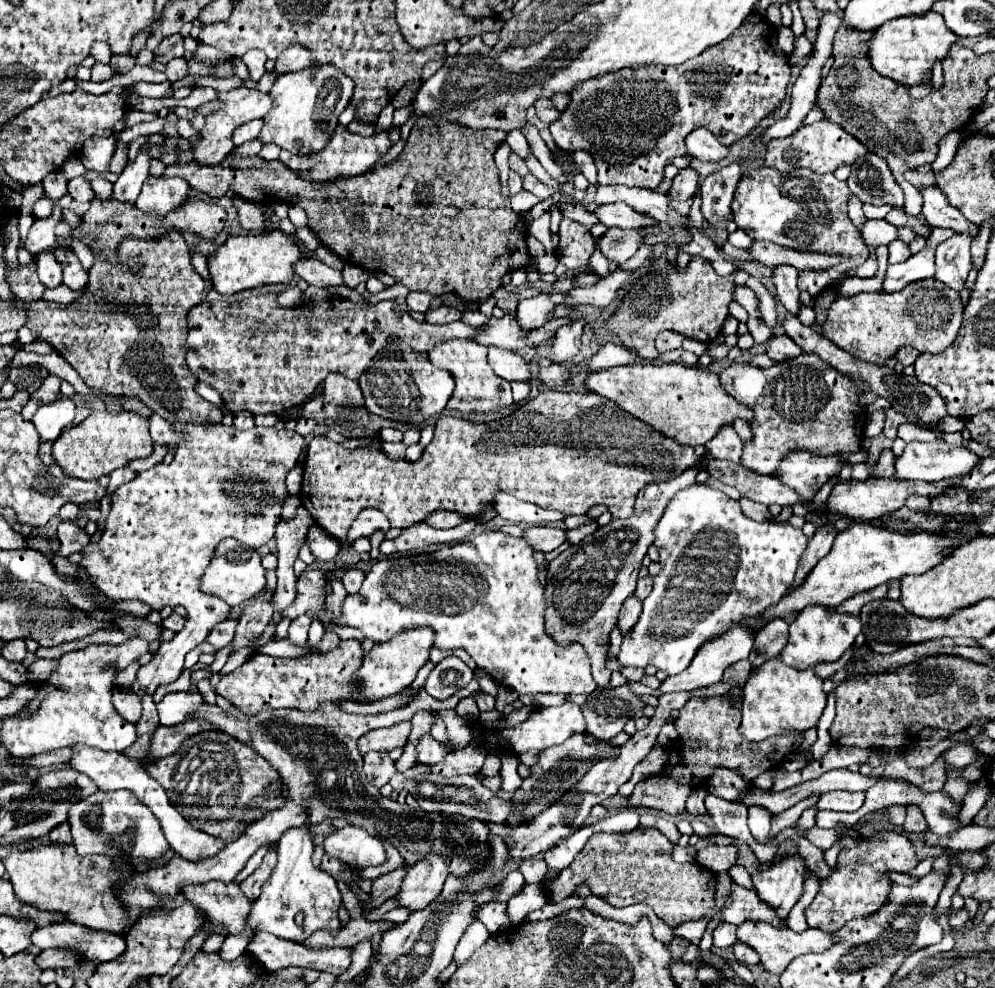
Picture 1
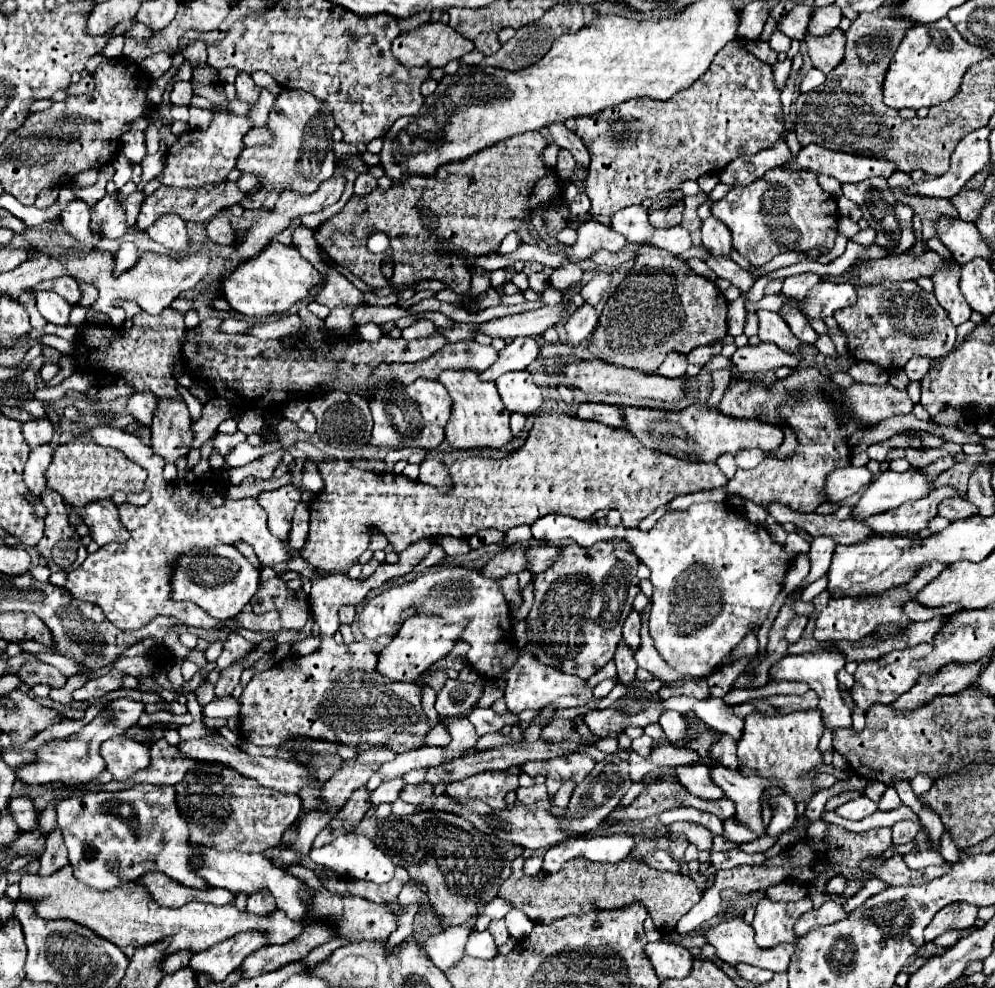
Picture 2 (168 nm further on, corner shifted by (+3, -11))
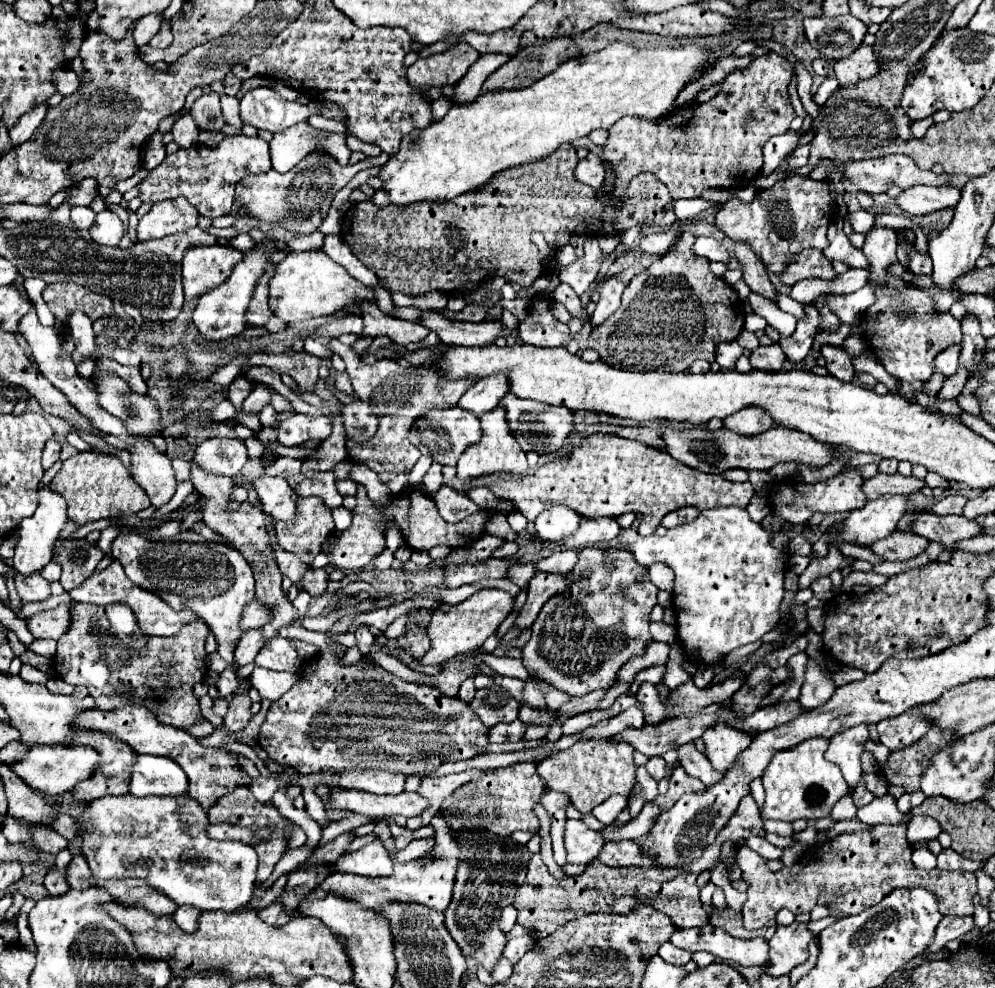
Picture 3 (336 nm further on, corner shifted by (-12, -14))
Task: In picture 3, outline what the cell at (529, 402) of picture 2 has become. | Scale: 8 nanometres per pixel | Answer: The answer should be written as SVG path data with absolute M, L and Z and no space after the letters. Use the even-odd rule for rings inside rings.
M506 394L502 404L508 412L510 430L520 440L520 446L522 446L524 452L528 452L528 450L536 450L538 454L556 452L562 446L564 438L574 432L574 426L572 426L574 420L570 416L570 410L564 408L564 406L540 404L536 400L520 400L518 396L512 396L512 394Z

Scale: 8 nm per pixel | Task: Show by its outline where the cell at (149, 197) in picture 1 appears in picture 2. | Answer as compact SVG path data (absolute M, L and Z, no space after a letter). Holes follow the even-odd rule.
M159 217L149 229L147 235L161 243L165 249L169 249L173 255L185 255L187 247L191 243L189 235L187 235L187 227L181 221L181 217Z

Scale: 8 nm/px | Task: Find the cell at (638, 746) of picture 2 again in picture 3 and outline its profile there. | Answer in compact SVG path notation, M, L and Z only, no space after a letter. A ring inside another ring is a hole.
M652 756L652 758L648 760L648 764L646 764L648 774L650 774L656 782L664 776L664 768L666 768L666 762L664 762L662 756Z

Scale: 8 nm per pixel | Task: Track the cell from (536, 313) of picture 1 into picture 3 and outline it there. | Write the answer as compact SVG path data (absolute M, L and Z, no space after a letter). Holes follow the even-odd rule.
M498 372L498 376L486 376L484 380L478 380L458 402L458 406L472 410L476 416L482 416L484 412L492 410L500 398L508 394L508 376L504 372Z

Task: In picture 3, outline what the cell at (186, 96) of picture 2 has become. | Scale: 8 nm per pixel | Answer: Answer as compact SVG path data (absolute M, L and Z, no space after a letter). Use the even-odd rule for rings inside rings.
M204 92L190 110L192 118L202 130L220 130L224 126L220 98L216 92Z

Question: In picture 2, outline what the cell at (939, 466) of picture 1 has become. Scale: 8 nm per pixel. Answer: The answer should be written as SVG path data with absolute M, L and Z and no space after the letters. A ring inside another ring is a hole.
M911 469L907 473L885 471L865 489L861 499L853 505L851 519L865 521L871 515L891 511L907 501L927 497L929 491L931 483L919 469Z

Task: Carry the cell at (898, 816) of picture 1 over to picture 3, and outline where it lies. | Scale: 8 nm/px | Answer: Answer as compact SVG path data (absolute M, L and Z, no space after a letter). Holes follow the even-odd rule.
M874 826L872 830L860 830L852 834L838 834L836 838L816 844L804 852L804 856L792 864L790 868L784 866L778 872L768 870L766 862L758 852L750 850L748 846L742 846L736 856L736 864L742 868L742 878L748 882L746 890L746 904L742 908L742 918L744 918L744 928L748 930L758 930L762 928L768 920L776 916L780 908L788 908L794 914L798 912L810 912L816 904L834 904L840 914L858 914L864 908L870 908L878 904L888 892L896 888L908 888L908 886L924 886L930 892L934 892L940 898L940 912L954 914L954 916L970 916L974 912L972 898L976 894L976 876L966 870L954 870L954 872L942 872L936 868L936 874L924 874L920 872L912 863L912 850L906 840L906 826Z

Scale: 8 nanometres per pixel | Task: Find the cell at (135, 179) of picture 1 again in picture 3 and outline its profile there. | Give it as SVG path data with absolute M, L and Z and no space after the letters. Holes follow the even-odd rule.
M110 208L98 212L94 226L90 228L92 240L96 244L104 244L104 246L118 246L124 234L126 234L126 230L124 230L122 220Z

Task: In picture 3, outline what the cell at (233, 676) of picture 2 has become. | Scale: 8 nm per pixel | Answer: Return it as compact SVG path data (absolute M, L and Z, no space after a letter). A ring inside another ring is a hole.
M248 692L236 694L236 696L232 698L232 702L230 702L230 706L228 706L226 716L224 716L224 726L226 726L228 730L232 730L232 732L242 730L242 728L248 724L248 720L252 718L250 706L252 706L252 702L250 702L250 698L248 698Z

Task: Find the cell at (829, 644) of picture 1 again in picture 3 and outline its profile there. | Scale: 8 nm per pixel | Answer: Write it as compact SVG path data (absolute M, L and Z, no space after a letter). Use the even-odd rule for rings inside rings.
M852 726L852 728L842 728L836 736L832 736L830 746L826 750L826 758L836 762L842 768L842 774L850 788L856 786L862 768L860 768L860 754L864 752L862 744L868 740L868 726Z

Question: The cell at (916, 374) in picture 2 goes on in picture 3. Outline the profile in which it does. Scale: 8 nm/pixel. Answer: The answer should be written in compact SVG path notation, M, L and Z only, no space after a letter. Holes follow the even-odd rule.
M960 346L946 348L944 352L940 352L940 356L936 356L934 372L936 374L944 374L944 376L954 374L956 368L958 368L958 358L960 358Z

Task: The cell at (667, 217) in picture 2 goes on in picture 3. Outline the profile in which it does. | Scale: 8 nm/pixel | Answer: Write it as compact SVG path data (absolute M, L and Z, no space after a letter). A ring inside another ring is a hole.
M682 232L680 240L676 240L670 252L654 260L652 266L648 266L644 272L636 274L630 280L622 294L620 308L600 328L592 330L588 344L600 354L606 364L620 370L636 372L684 372L698 358L714 362L716 346L720 342L738 338L744 328L744 304L732 286L728 286L722 278L716 278L710 272L710 262L692 252L692 244L694 234Z

